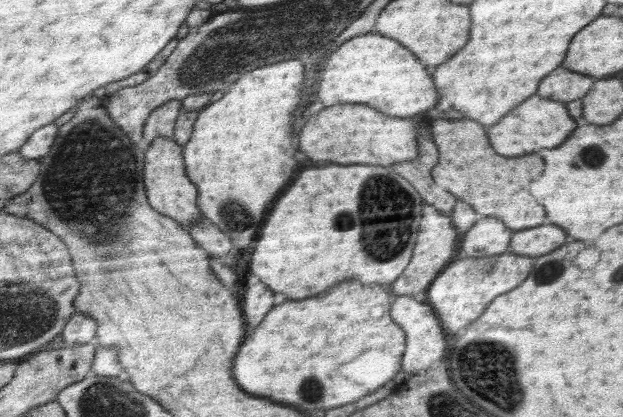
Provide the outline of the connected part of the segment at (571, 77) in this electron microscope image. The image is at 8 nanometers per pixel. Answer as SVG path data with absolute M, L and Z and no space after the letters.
M554 69L550 75L546 75L538 87L540 97L546 99L554 99L554 101L572 101L572 99L580 99L584 97L595 79L576 72L568 71L568 69Z

